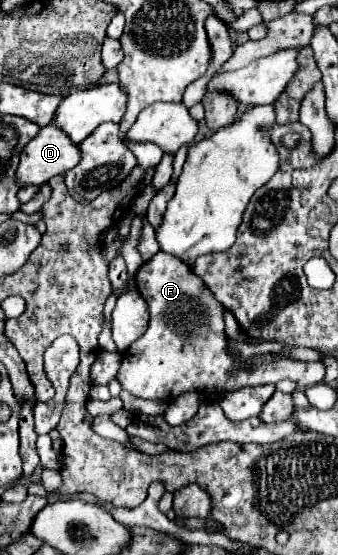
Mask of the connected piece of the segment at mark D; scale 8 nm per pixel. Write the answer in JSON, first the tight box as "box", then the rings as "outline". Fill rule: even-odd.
{"box":[16,123,80,187],"outline":[[[54,123],[42,127],[38,135],[24,147],[20,165],[16,169],[16,181],[20,187],[44,185],[56,175],[64,175],[68,169],[80,163],[80,147],[68,139],[68,133],[60,131]]]}

